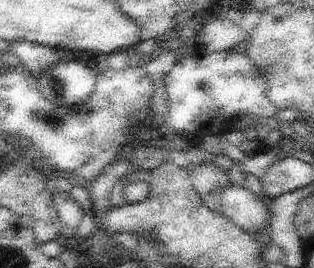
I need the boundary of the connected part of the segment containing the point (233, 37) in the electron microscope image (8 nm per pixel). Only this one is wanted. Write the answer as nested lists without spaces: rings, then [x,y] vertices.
[[[213,19],[203,27],[201,33],[201,49],[205,53],[219,53],[219,51],[233,51],[239,43],[245,43],[249,33],[239,29],[229,19]]]

